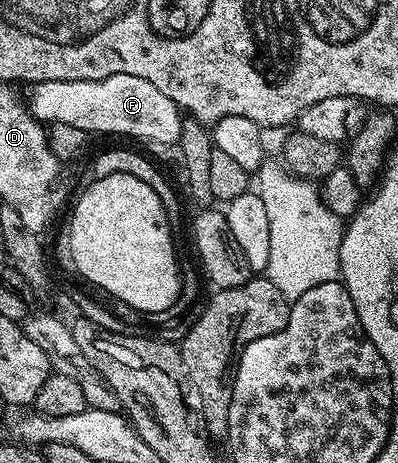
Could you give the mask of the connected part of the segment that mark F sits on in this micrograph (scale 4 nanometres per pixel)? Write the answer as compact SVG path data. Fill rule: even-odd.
M116 74L88 82L39 82L32 87L27 109L38 122L62 122L93 134L126 134L145 142L172 147L181 135L182 111L155 84L139 76Z

